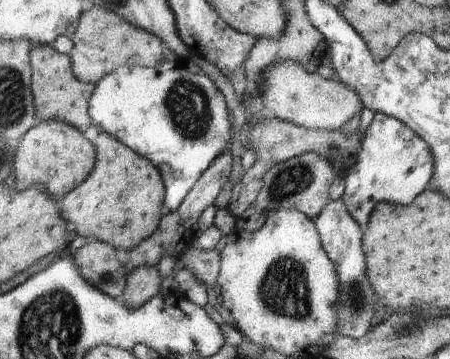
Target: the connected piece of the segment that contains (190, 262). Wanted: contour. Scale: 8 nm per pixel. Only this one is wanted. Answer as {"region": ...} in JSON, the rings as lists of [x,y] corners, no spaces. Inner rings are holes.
{"region":[[[192,246],[188,248],[181,260],[183,260],[184,268],[187,268],[207,288],[208,303],[218,306],[219,298],[214,287],[220,270],[219,252],[203,251]]]}

